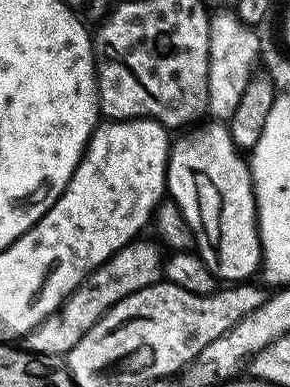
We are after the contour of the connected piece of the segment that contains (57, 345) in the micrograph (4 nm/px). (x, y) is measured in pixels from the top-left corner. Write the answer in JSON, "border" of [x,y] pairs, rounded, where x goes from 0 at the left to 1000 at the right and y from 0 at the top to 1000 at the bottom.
{"border":[[[469,615],[445,623],[431,638],[383,659],[362,680],[334,687],[334,698],[310,703],[266,739],[266,749],[252,749],[252,760],[238,760],[238,770],[207,796],[183,811],[169,811],[169,822],[155,822],[155,832],[141,832],[114,853],[100,853],[100,863],[76,868],[76,897],[90,899],[97,910],[128,912],[134,920],[228,922],[231,910],[252,904],[252,894],[266,894],[266,884],[279,884],[279,873],[293,873],[293,863],[307,863],[307,853],[321,853],[328,835],[334,835],[393,786],[417,780],[417,770],[431,770],[445,760],[472,760],[472,749],[500,749],[500,739],[528,739],[531,734],[552,731],[552,726],[566,721],[566,643],[552,638],[531,618],[521,618],[524,623],[493,618],[497,615]]]}

